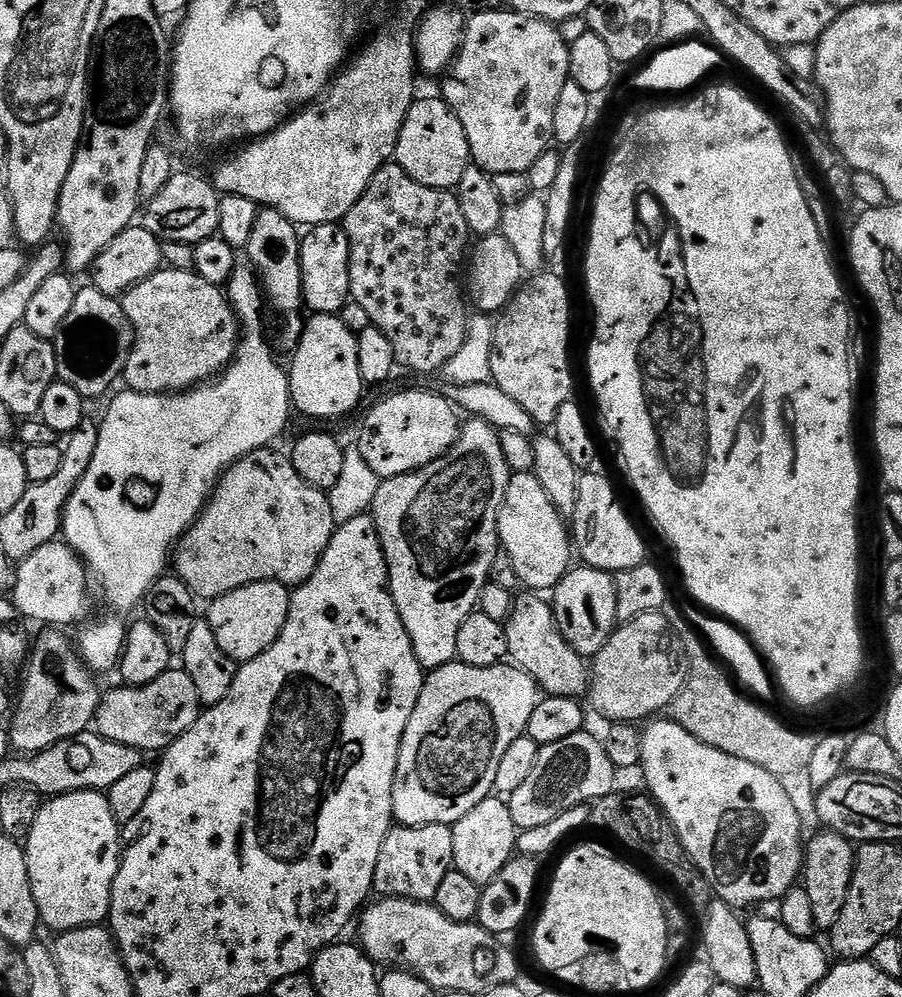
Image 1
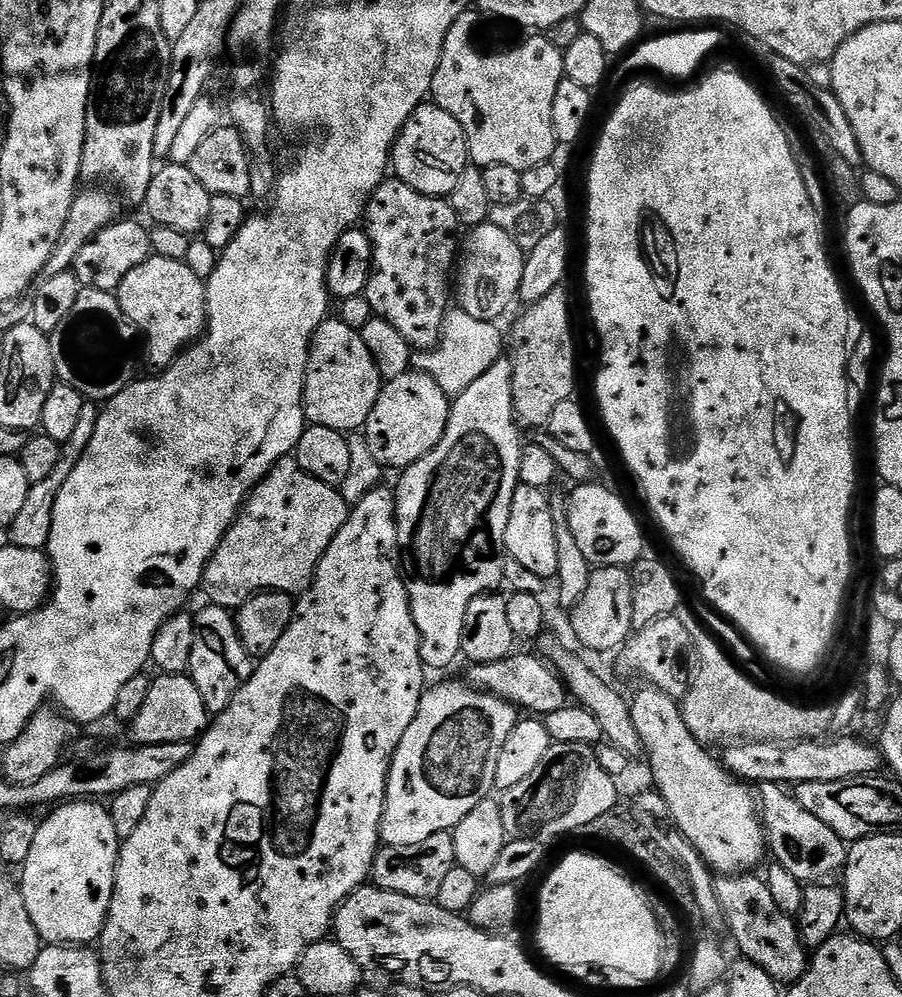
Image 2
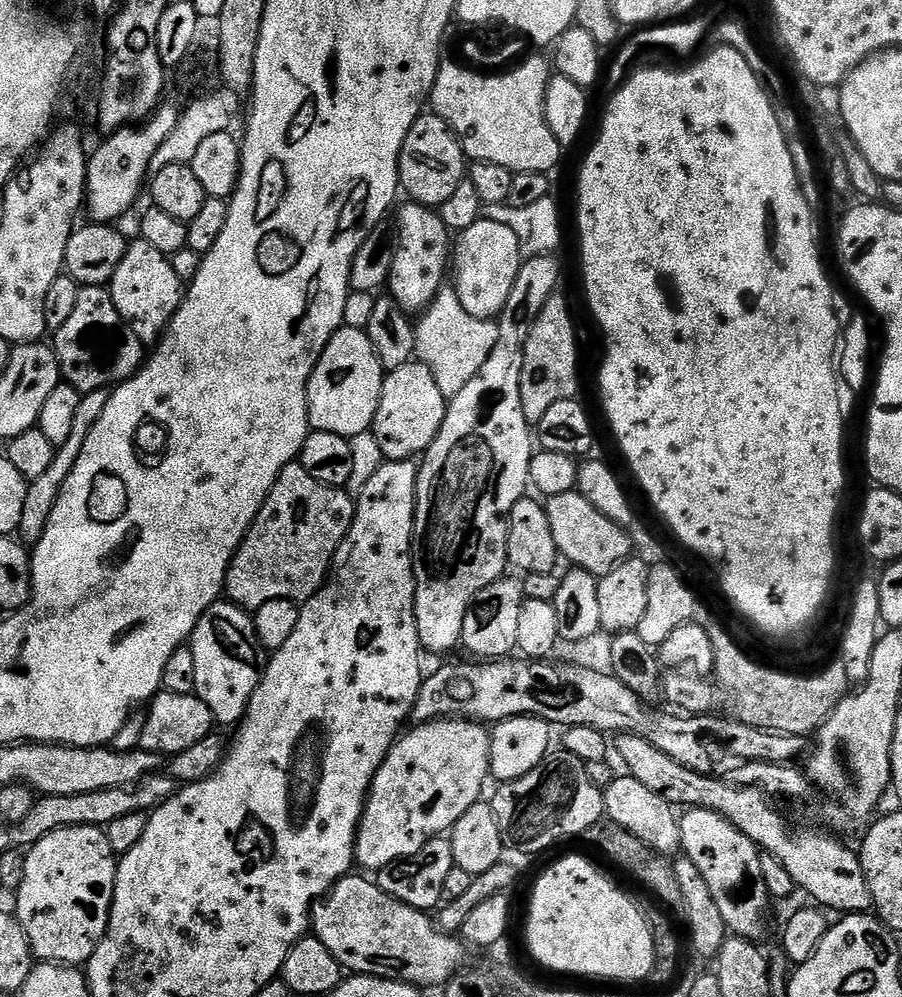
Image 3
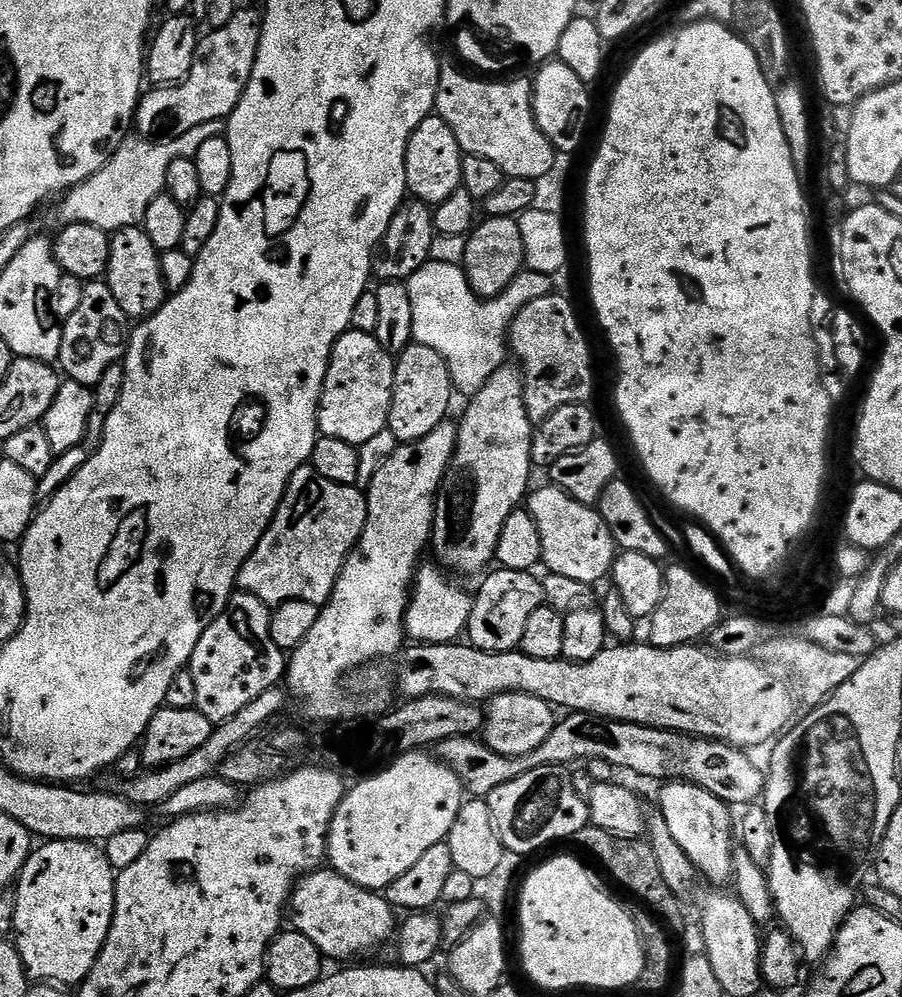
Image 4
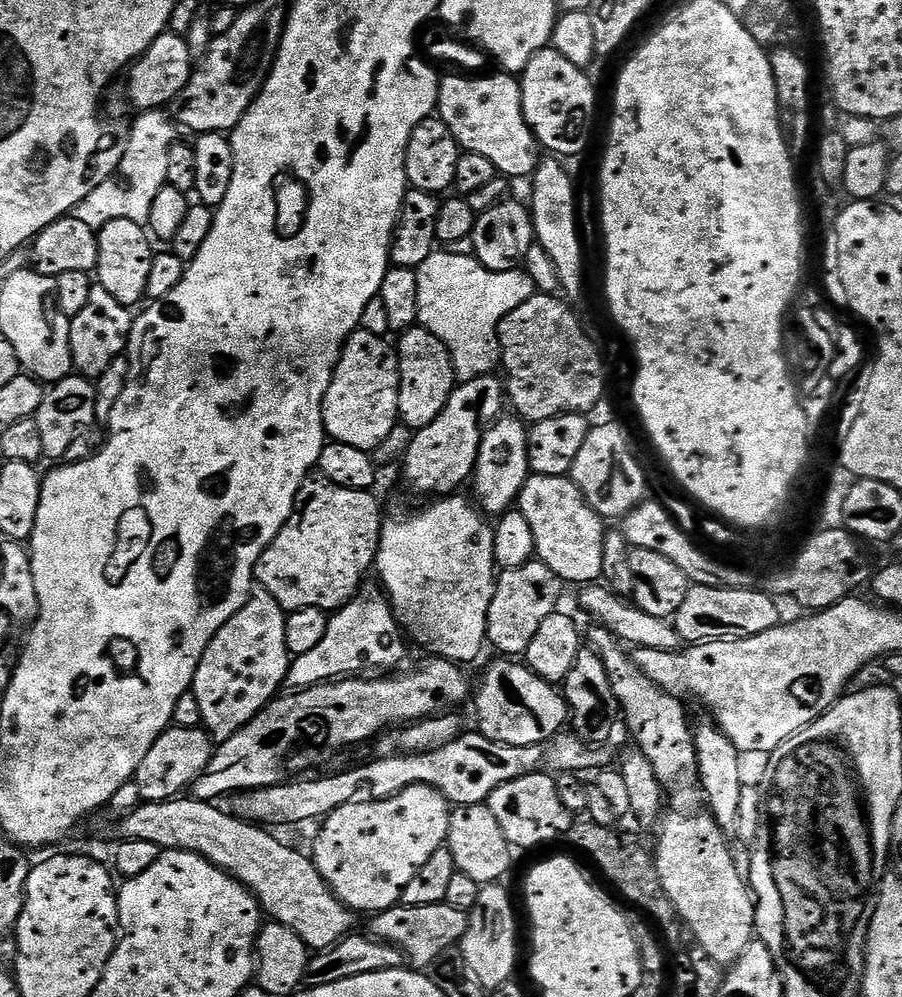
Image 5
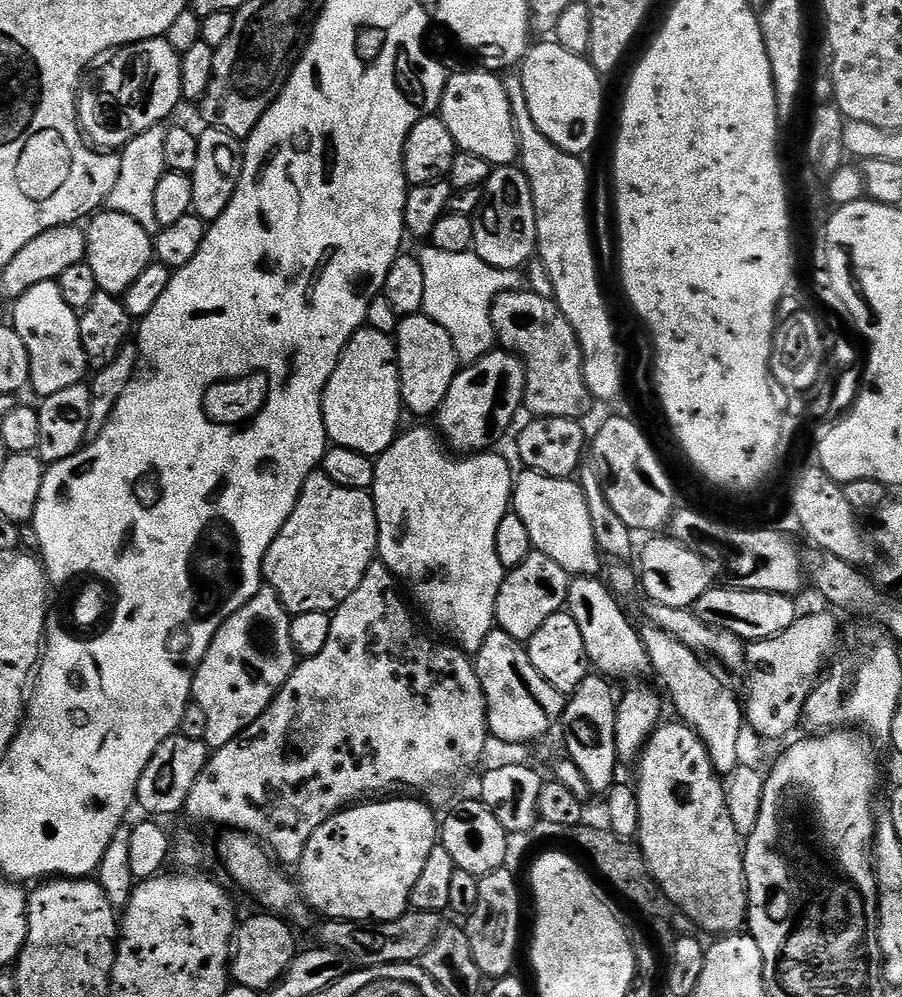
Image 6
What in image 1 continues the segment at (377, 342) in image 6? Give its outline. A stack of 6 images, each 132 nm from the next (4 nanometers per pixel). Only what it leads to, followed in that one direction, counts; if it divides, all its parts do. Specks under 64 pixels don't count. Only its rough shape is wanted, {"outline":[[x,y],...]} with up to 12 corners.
{"outline":[[309,315],[290,360],[297,413],[336,420],[359,406],[356,333]]}

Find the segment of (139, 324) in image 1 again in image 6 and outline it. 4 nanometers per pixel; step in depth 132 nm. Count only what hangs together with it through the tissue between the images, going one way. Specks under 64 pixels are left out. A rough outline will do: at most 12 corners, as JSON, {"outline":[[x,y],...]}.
{"outline":[[130,214],[87,221],[85,261],[120,298],[154,263],[153,233]]}

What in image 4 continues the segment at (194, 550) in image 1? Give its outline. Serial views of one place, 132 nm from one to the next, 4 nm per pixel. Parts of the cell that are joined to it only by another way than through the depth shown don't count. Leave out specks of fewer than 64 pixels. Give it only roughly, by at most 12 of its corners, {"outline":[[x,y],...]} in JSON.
{"outline":[[299,468],[236,588],[332,599],[368,497]]}

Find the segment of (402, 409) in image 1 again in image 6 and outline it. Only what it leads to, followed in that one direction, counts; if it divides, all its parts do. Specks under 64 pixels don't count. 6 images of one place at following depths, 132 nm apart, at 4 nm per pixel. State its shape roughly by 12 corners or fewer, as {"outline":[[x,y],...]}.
{"outline":[[401,319],[400,399],[435,417],[462,367],[438,322]]}

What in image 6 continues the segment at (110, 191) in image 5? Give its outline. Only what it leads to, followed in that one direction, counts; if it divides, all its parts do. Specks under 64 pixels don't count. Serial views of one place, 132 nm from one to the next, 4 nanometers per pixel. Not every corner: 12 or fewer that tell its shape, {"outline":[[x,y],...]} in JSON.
{"outline":[[149,126],[119,153],[107,211],[161,229],[154,194],[166,171],[166,134]]}

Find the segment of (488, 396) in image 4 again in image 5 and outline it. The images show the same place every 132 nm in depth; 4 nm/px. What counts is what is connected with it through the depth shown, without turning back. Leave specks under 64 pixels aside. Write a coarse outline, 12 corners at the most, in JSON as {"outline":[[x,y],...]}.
{"outline":[[485,427],[470,488],[488,514],[517,503],[529,475],[528,428]]}

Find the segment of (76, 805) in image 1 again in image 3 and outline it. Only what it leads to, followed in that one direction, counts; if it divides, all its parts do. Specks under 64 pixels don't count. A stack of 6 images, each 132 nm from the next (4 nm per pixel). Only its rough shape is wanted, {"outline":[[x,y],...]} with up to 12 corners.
{"outline":[[103,827],[27,849],[14,915],[37,961],[87,965],[118,853]]}

